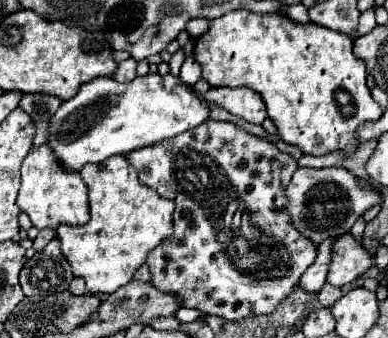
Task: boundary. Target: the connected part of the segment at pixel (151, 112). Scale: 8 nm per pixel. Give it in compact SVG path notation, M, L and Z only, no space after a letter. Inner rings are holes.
M147 73L135 77L131 83L117 83L111 77L99 77L83 83L79 93L59 107L51 117L49 147L55 151L59 163L69 171L81 171L87 163L103 163L111 155L131 153L139 147L173 139L209 119L209 107L195 95L193 87L179 81L175 75ZM109 101L111 107L101 109Z

